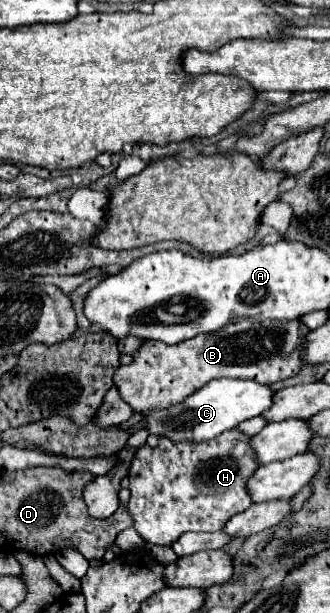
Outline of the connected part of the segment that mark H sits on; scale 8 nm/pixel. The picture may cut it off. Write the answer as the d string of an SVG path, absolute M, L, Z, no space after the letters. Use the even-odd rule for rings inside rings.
M230 429L230 433L222 433L222 437L216 437L214 441L174 443L168 437L162 437L156 447L144 445L136 451L128 473L132 491L128 511L134 519L134 529L144 541L154 545L172 545L182 533L188 531L222 531L230 517L242 513L250 507L250 503L254 503L246 485L258 467L260 463L250 445L250 437L238 429Z

